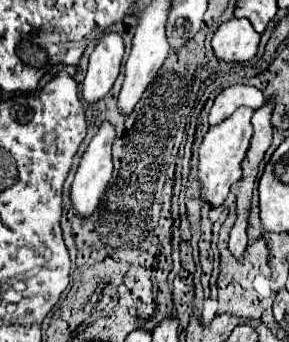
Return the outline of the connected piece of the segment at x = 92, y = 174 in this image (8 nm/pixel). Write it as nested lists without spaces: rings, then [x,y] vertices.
[[[104,122],[80,158],[80,166],[70,188],[72,208],[80,220],[86,220],[90,214],[94,214],[108,188],[108,182],[112,178],[112,142],[114,128]]]

